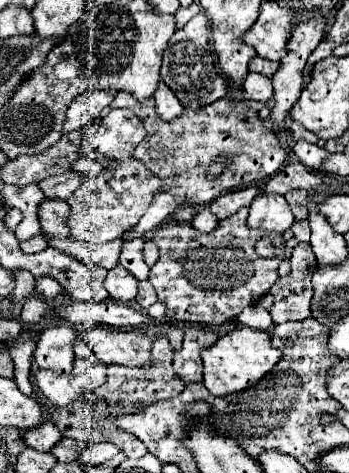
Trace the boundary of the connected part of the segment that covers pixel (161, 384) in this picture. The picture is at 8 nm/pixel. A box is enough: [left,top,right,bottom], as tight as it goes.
[108,337,186,407]

